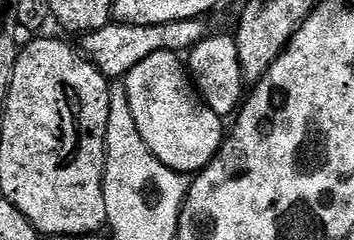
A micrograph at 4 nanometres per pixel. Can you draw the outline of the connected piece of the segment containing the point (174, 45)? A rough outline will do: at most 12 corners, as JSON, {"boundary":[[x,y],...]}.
{"boundary":[[205,18],[83,34],[80,50],[122,81],[152,53],[189,52]]}

